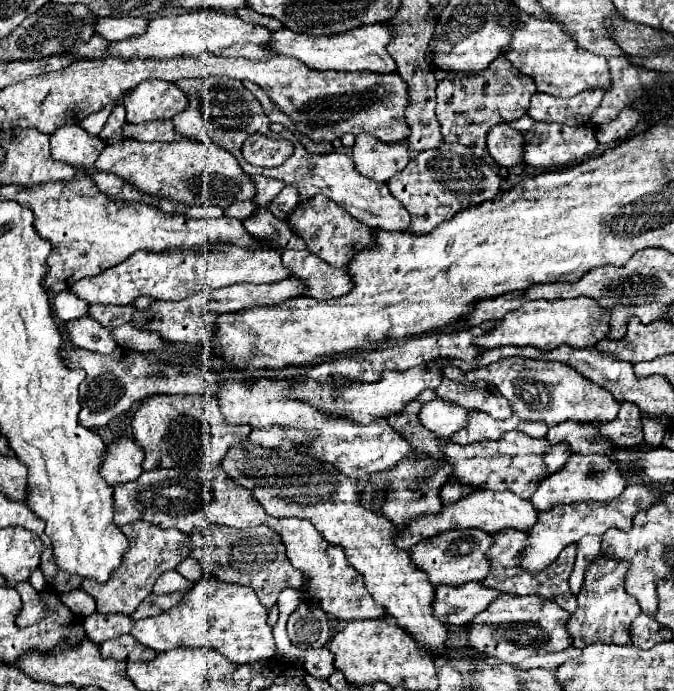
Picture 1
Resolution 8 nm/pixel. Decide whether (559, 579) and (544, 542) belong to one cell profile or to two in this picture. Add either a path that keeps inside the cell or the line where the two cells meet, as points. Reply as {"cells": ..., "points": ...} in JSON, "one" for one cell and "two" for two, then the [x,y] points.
{"cells":"two","points":[[526,532],[527,545],[520,549],[517,563],[519,568],[527,572],[545,570],[545,568],[555,563],[559,554],[567,546],[576,544]]}

